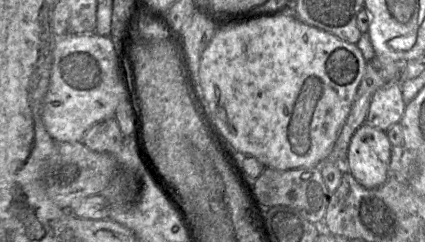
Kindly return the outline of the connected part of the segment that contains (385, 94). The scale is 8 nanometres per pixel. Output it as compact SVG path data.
M387 84L374 94L366 122L368 125L387 132L388 128L399 123L405 112L406 104L404 103L400 84Z

